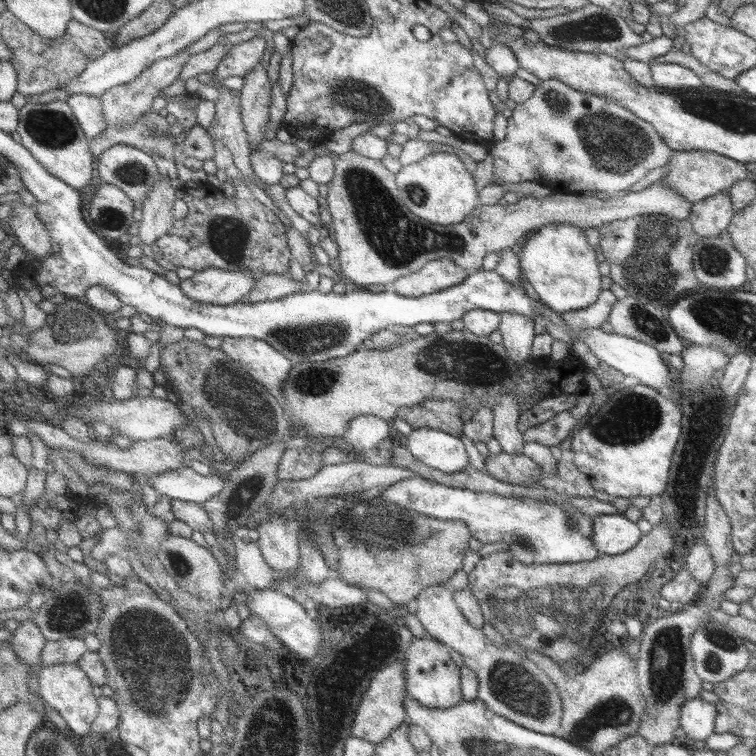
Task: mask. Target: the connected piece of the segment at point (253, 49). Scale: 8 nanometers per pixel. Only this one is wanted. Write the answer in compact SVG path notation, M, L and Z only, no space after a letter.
M263 36L241 42L233 47L213 76L218 80L226 80L232 76L245 77L260 66L266 50L268 50L268 40Z

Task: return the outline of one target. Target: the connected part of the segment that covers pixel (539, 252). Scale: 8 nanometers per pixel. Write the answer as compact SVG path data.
M549 224L532 233L521 244L521 272L536 290L538 298L554 312L579 311L600 294L600 272L596 251L588 244L585 231L570 224Z

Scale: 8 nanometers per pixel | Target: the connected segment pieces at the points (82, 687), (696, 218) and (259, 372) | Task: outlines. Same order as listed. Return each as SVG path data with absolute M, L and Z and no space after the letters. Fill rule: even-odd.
M79 663L59 664L58 666L42 666L40 675L41 695L46 704L59 712L70 729L78 737L93 733L93 724L99 718L100 704L94 694L95 683Z
M725 191L694 203L687 221L699 238L719 236L727 230L735 211L730 195Z
M223 337L221 350L232 360L240 363L254 380L264 385L268 391L278 396L284 393L284 385L294 371L295 363L290 357L267 340L252 337L232 338Z

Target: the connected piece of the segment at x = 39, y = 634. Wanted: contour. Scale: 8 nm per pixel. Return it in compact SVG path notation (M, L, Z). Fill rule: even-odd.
M33 621L22 622L12 634L13 649L18 656L33 665L40 665L43 652L49 643L43 630Z

